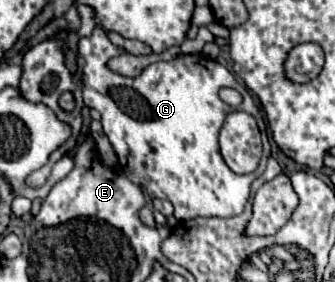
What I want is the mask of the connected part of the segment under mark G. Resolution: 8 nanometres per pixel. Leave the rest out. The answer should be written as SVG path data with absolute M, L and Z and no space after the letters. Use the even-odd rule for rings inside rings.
M94 28L90 38L80 38L78 44L80 56L86 60L84 70L82 70L82 84L84 84L84 104L88 108L96 108L102 114L102 128L104 134L108 136L110 144L114 146L116 154L118 154L118 162L122 172L126 174L128 180L132 180L136 186L140 186L150 198L166 198L174 204L174 212L176 212L176 220L190 220L190 218L198 218L198 216L216 216L216 218L230 218L236 216L244 210L248 196L250 196L250 184L256 178L256 174L260 176L264 170L264 164L270 156L270 144L266 138L266 126L264 126L264 118L258 110L258 106L254 104L250 92L236 82L236 78L216 60L206 58L206 56L198 56L198 54L180 54L178 58L170 60L170 62L156 62L150 68L142 70L142 74L138 78L126 78L120 74L114 74L106 62L118 54L116 46L108 40L106 32L102 28ZM222 86L230 86L236 88L242 96L244 102L238 108L228 106L226 102L220 100L218 90ZM232 110L244 110L248 114L252 114L262 130L264 136L264 154L258 166L256 174L234 174L226 162L220 158L220 146L218 146L218 132L222 122L226 120L226 116Z

